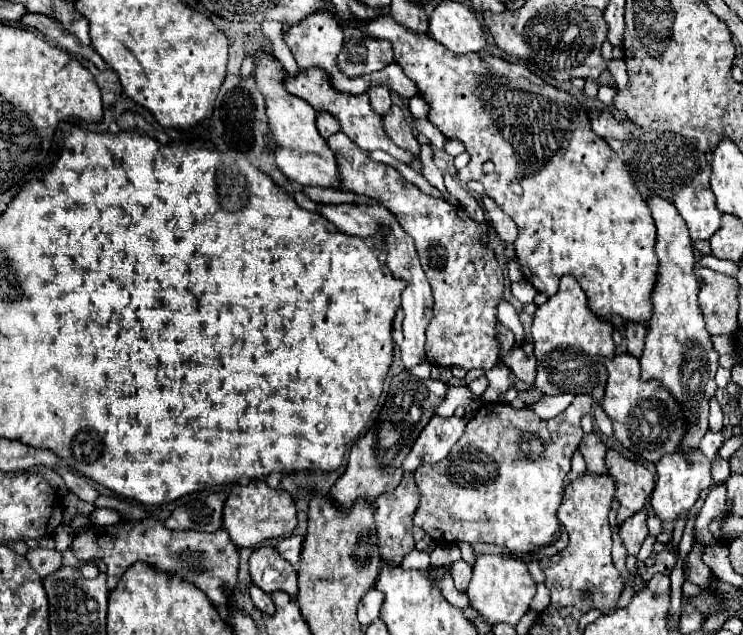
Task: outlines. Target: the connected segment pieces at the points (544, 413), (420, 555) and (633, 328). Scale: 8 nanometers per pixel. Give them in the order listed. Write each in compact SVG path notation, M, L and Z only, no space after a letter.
M561 393L561 395L555 395L555 397L543 397L535 403L529 403L527 407L531 407L531 411L535 415L539 415L541 419L553 419L571 405L573 397L575 397L573 393Z
M413 549L413 551L403 559L401 567L403 567L403 569L421 569L421 571L423 571L423 569L429 569L429 567L431 567L429 555L423 553L423 551Z
M627 323L627 327L625 327L627 331L625 331L625 339L627 339L627 351L629 351L629 355L633 355L633 357L641 357L641 353L643 353L643 345L645 345L645 327L641 327L639 323Z

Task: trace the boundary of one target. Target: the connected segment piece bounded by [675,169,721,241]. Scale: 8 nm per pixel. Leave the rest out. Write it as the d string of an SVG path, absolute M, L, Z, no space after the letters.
M705 169L695 177L687 189L681 189L675 199L675 207L691 231L691 239L711 239L711 235L721 225L721 213L715 209L715 199L711 197L709 173Z

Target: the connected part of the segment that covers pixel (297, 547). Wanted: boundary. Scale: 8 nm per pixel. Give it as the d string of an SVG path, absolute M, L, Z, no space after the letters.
M291 535L291 537L281 539L277 549L287 561L291 561L291 565L297 565L299 563L299 555L301 555L301 545L303 545L303 537Z

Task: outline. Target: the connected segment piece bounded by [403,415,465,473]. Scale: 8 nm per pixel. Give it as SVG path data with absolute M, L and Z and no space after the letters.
M431 417L431 421L425 425L421 435L417 437L413 449L409 451L407 459L403 461L405 473L415 473L423 463L439 463L443 457L451 451L451 447L459 441L463 435L465 421L457 417Z

